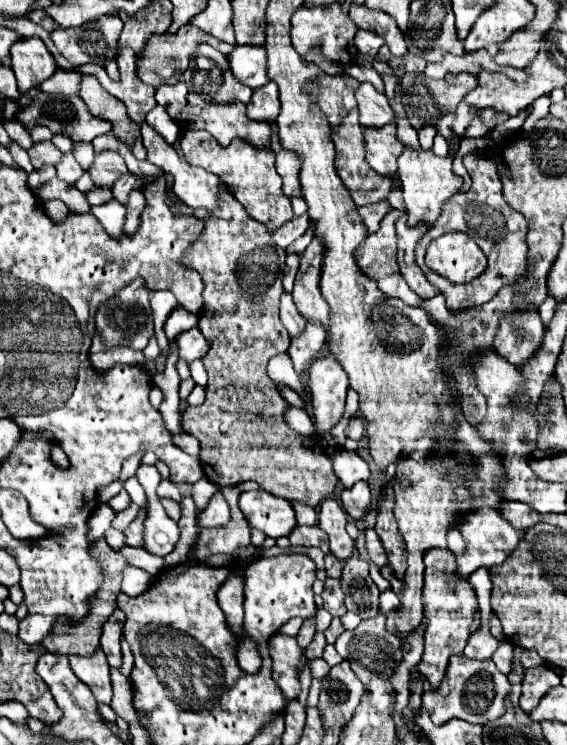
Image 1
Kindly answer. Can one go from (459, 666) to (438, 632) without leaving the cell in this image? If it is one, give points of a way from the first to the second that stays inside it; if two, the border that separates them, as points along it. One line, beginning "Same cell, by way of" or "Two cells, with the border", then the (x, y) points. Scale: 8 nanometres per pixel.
Two cells, with the border (429, 688), (434, 690), (440, 686), (445, 677), (451, 656), (463, 654)

